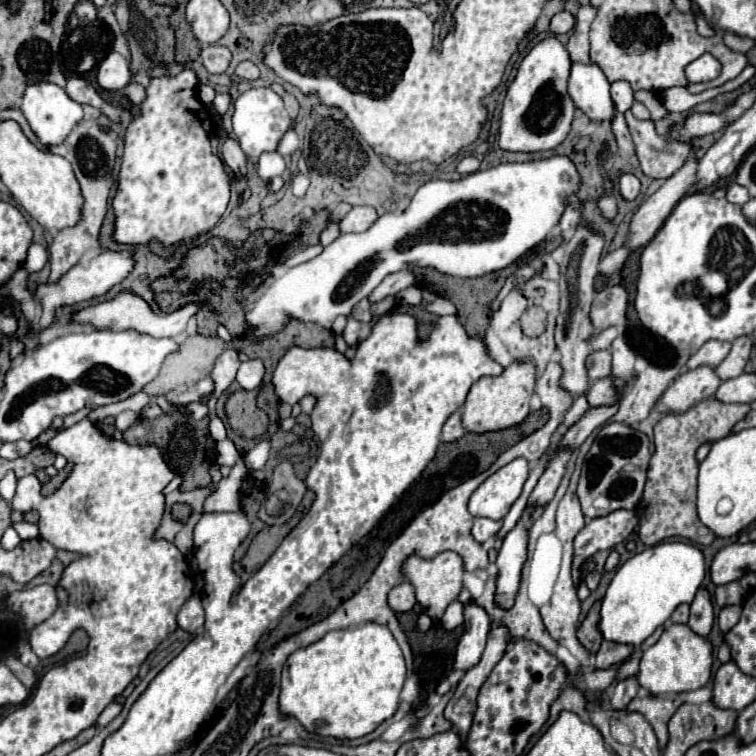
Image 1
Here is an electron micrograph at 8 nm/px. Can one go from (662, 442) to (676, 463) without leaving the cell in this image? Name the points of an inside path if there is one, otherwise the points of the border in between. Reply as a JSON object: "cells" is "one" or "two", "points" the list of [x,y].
{"cells":"one","points":[[663,457]]}

